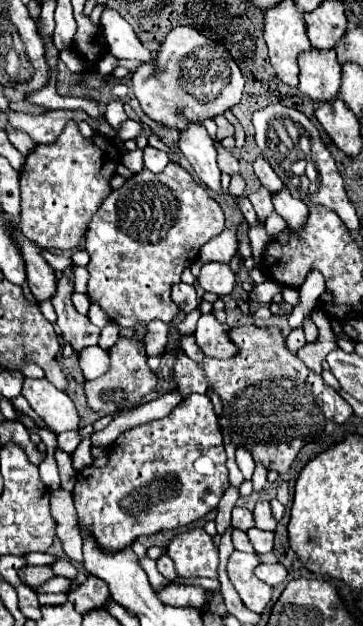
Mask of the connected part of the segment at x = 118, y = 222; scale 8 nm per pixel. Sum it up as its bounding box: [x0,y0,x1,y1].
[86,163,224,327]

